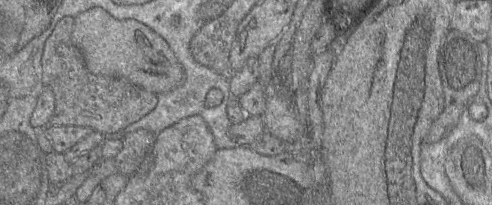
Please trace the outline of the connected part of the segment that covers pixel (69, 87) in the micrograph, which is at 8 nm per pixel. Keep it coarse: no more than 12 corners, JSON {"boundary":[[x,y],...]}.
{"boundary":[[60,19],[43,48],[49,124],[122,132],[158,95],[95,75]]}

